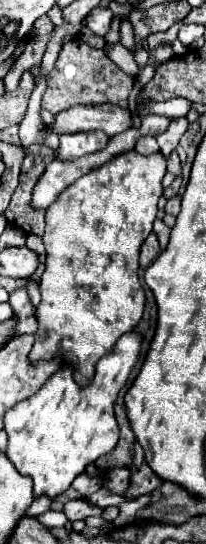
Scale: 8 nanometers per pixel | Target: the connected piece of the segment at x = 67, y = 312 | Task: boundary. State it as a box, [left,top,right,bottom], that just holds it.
[29,150,167,386]

